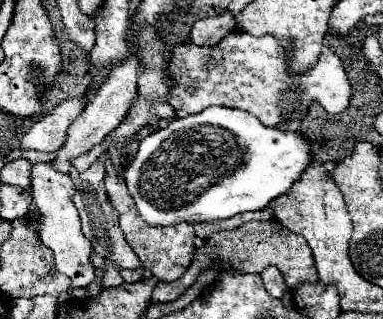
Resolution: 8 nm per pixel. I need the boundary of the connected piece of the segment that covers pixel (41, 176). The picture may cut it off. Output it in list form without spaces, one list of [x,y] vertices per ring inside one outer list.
[[[33,163],[33,167],[31,167],[31,195],[33,195],[33,203],[41,217],[39,237],[53,251],[57,271],[65,273],[71,279],[71,287],[67,289],[65,297],[61,297],[61,301],[67,301],[71,297],[73,289],[87,287],[95,279],[95,269],[89,261],[89,255],[93,251],[91,241],[87,241],[87,237],[81,233],[79,213],[71,201],[73,199],[73,181],[69,175],[57,171],[51,163]]]

